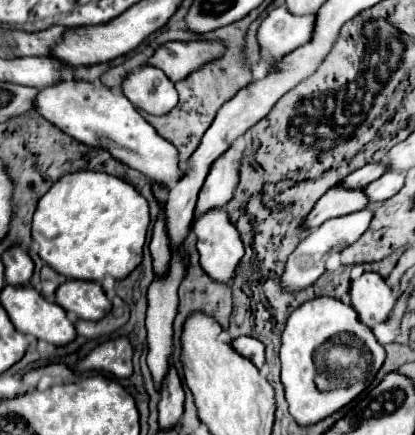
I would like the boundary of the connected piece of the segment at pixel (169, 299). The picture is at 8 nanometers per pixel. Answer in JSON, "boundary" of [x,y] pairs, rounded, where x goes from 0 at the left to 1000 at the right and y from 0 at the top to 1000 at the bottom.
{"boundary":[[[414,584],[414,598],[410,598],[410,625],[400,639],[376,639],[357,667],[357,731],[352,731],[352,754],[357,754],[357,846],[366,855],[366,869],[371,869],[371,883],[376,892],[386,892],[386,878],[405,851],[405,823],[410,823],[410,809],[414,809],[414,740],[419,740],[419,726],[424,726],[424,708],[429,708],[429,657],[443,639],[448,621],[443,621],[443,607],[434,598],[434,589]]]}

